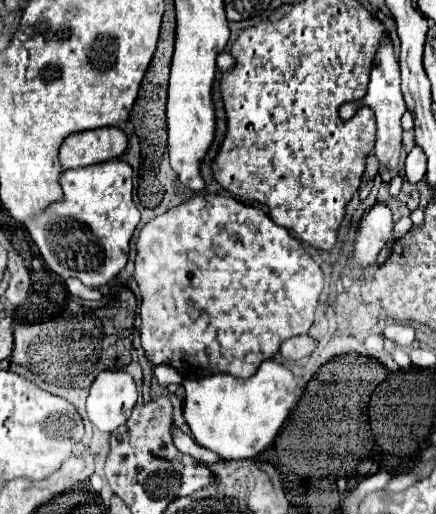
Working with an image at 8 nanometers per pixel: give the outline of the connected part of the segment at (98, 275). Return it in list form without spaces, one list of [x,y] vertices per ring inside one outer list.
[[[110,160],[90,168],[66,170],[60,176],[64,200],[52,204],[38,220],[26,224],[44,262],[60,278],[78,278],[88,288],[100,288],[128,262],[128,244],[140,222],[132,199],[133,170],[124,160]]]

